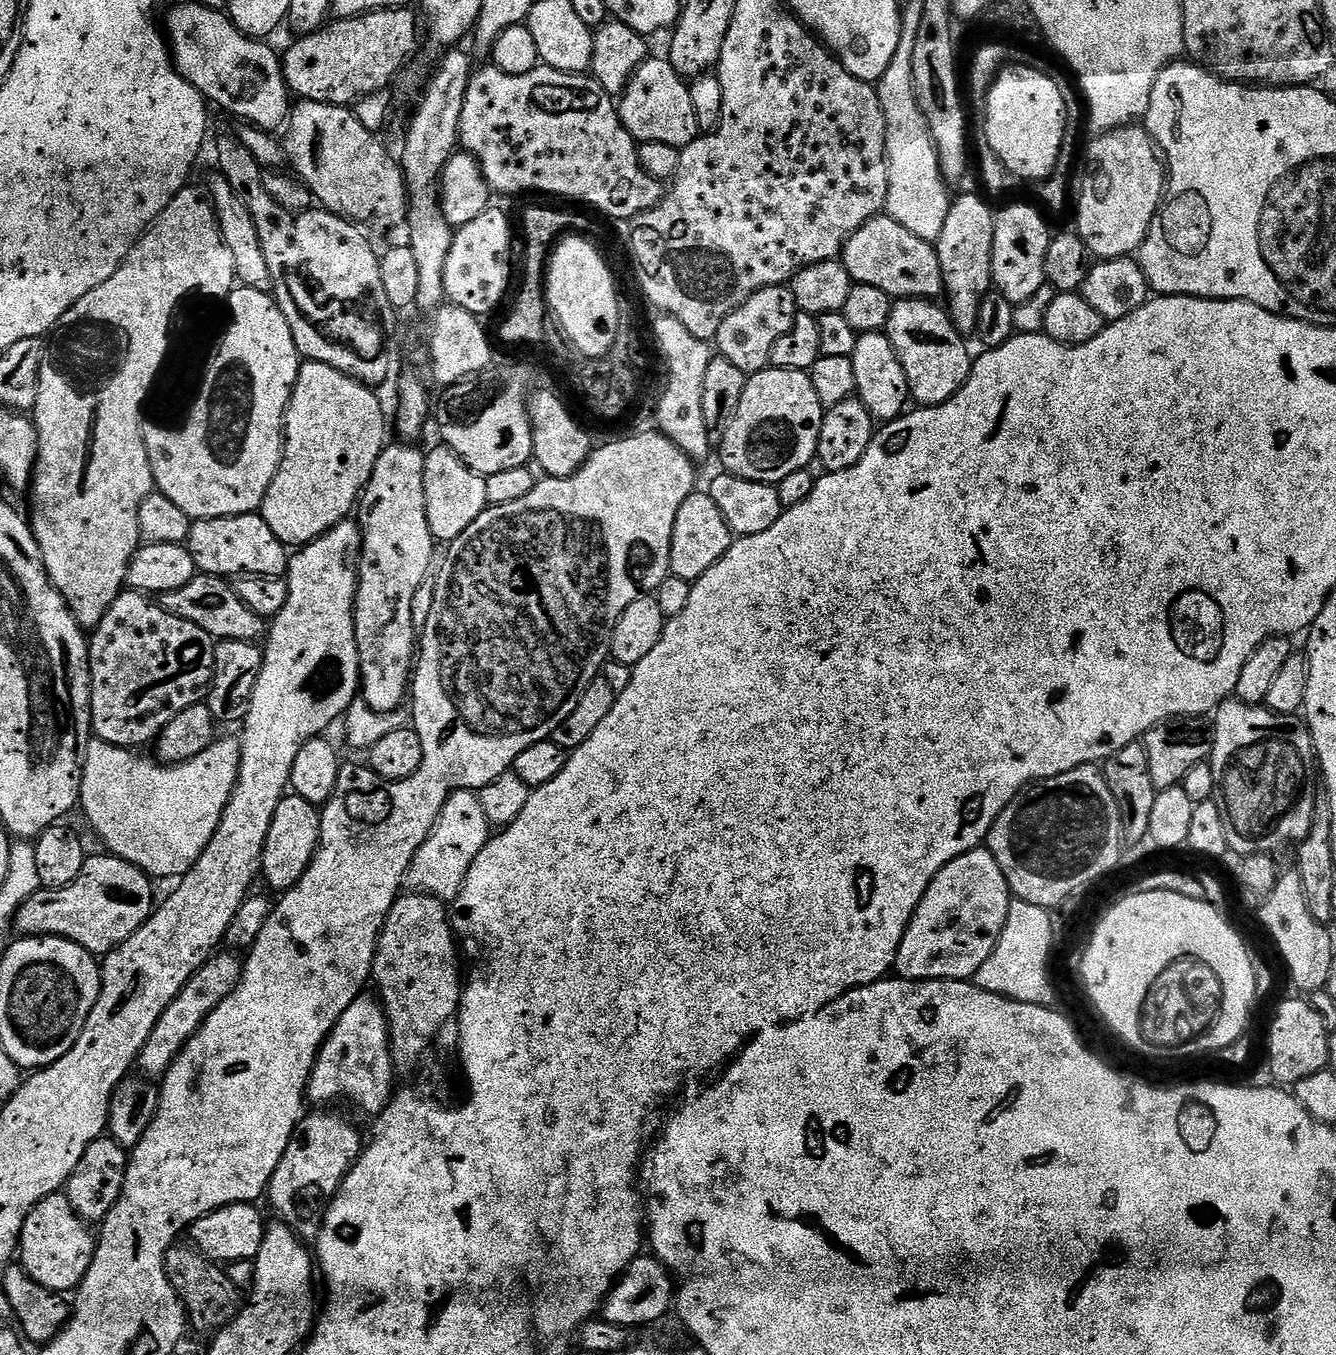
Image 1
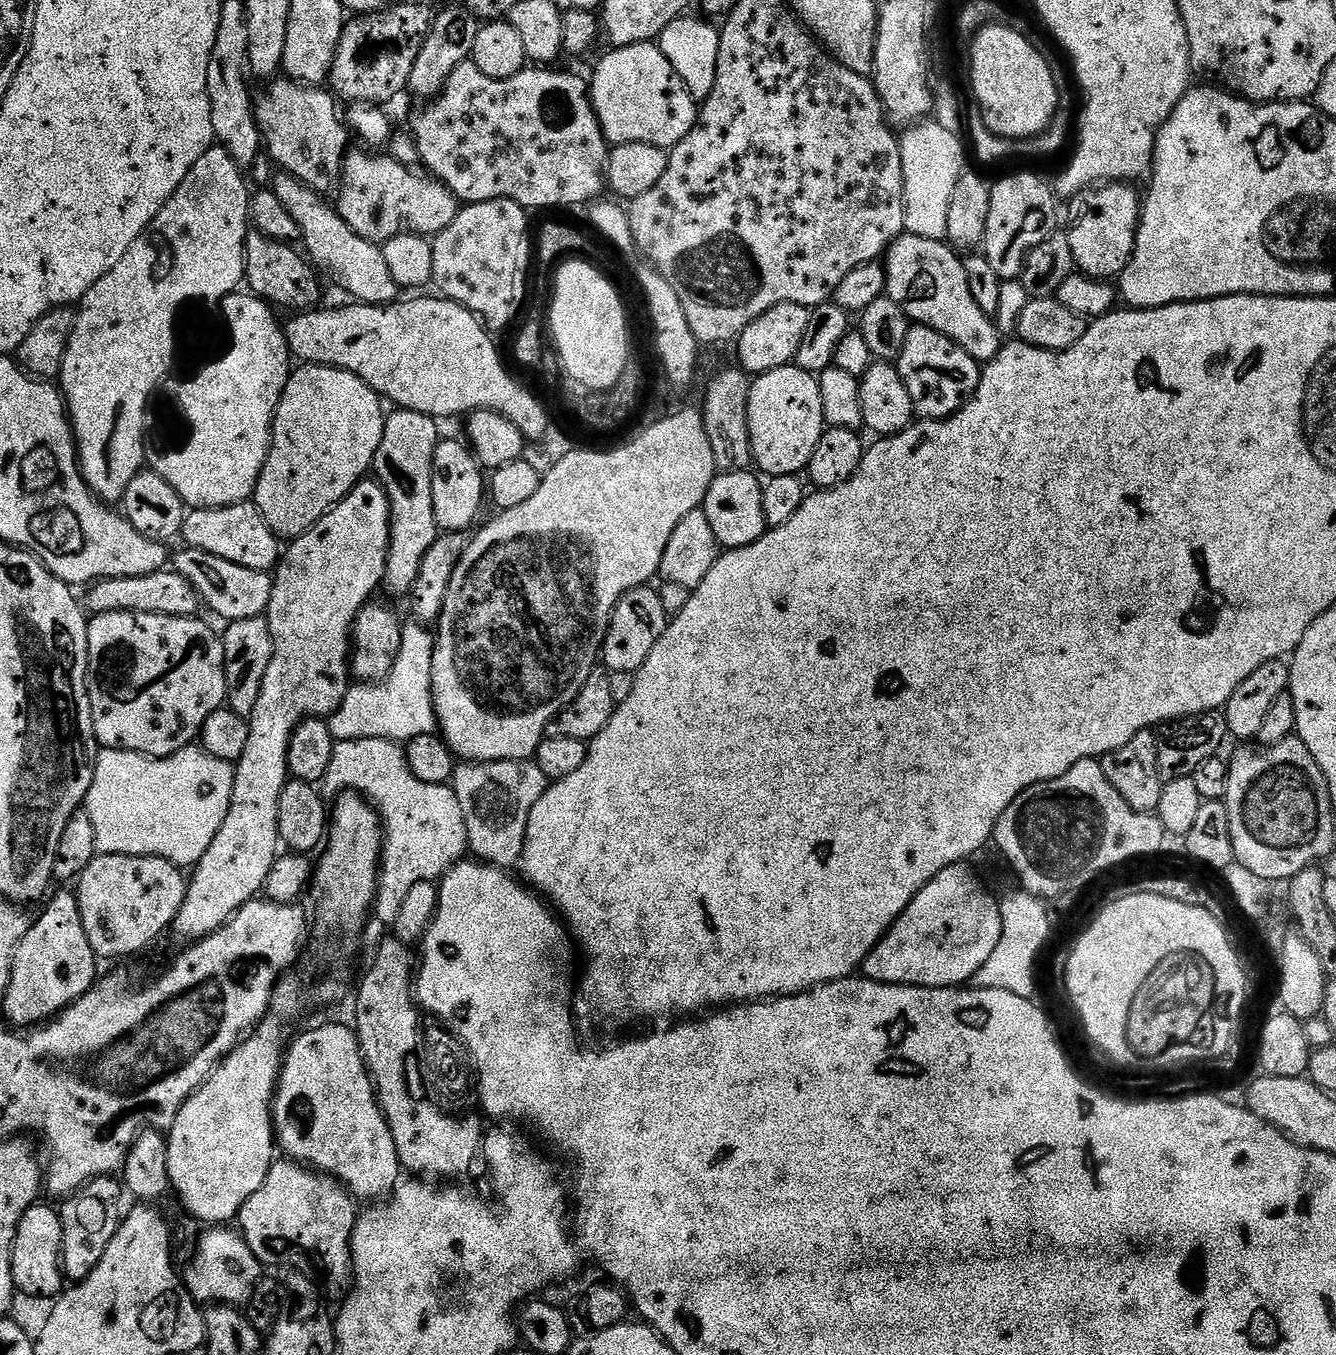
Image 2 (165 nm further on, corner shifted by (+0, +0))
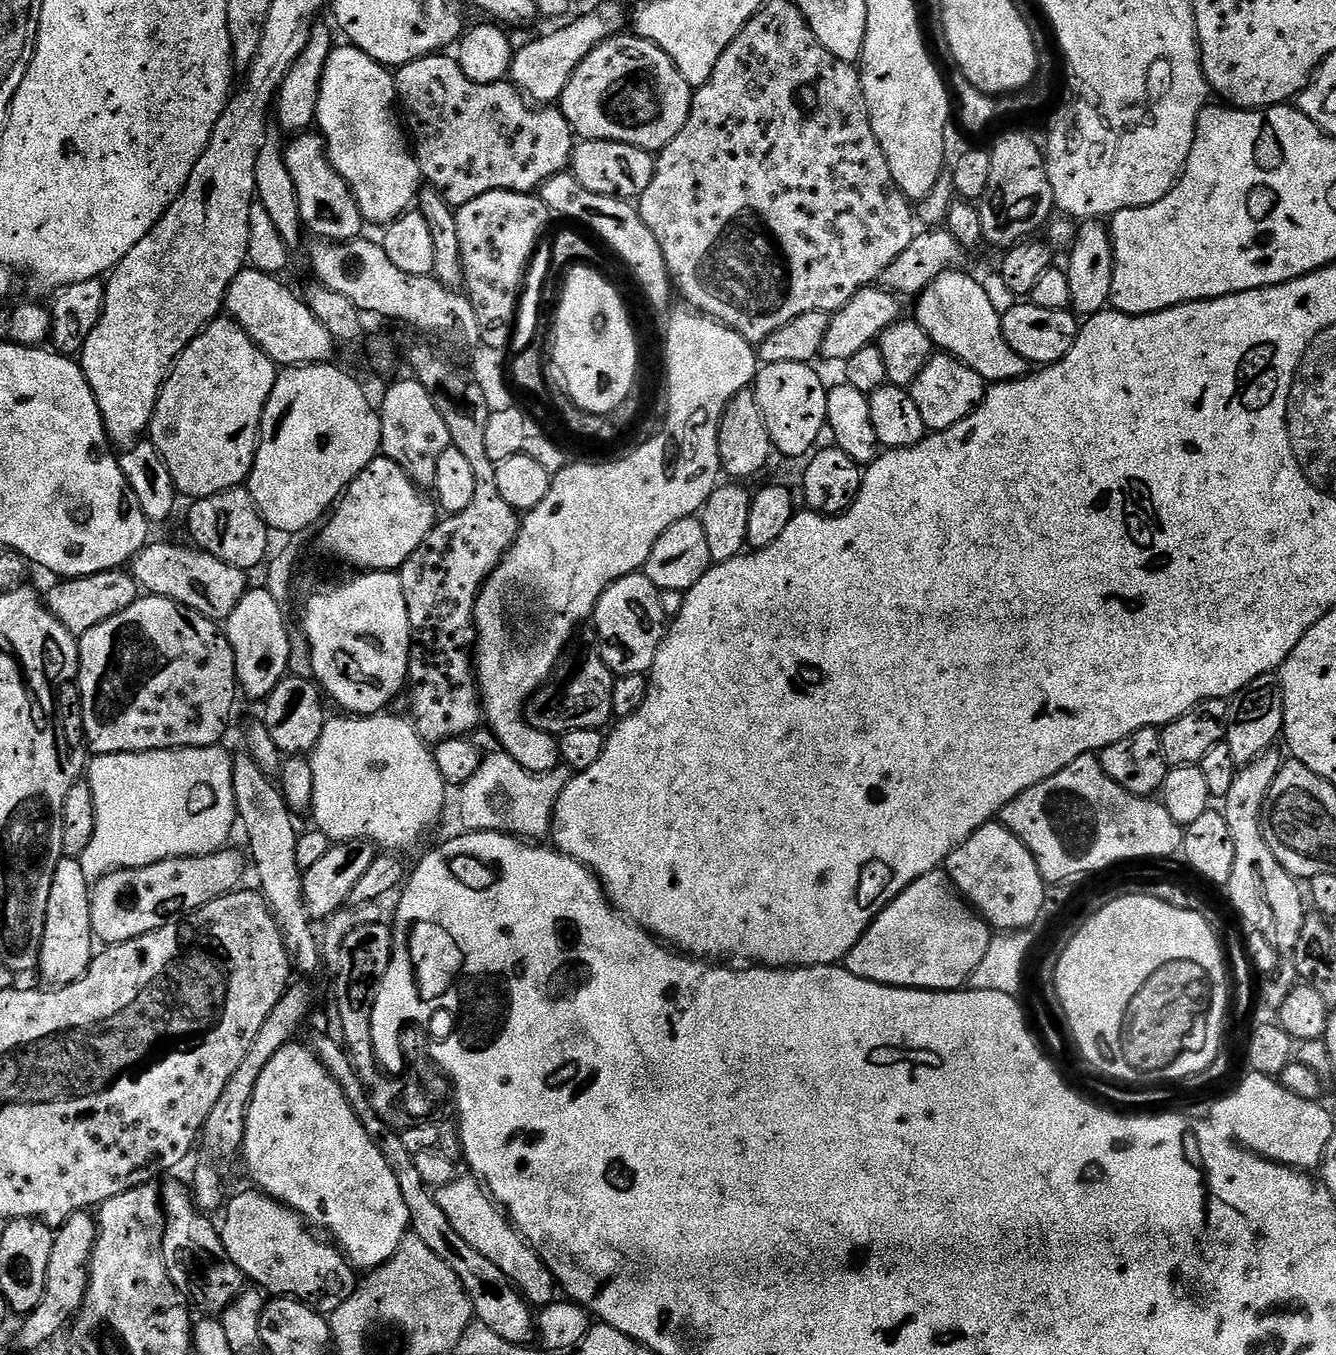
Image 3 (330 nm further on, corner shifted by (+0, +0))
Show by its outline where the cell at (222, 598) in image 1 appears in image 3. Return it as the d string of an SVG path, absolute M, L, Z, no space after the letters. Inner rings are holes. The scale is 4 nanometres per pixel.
M126 570L99 572L93 576L73 576L61 579L46 592L46 607L52 611L54 618L66 626L73 636L79 638L94 626L114 618L114 614L122 614L126 606L130 606L141 595L142 589L136 579Z

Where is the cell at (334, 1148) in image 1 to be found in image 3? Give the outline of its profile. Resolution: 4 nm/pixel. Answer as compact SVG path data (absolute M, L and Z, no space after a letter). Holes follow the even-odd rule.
M259 1190L251 1191L240 1192L233 1200L231 1197L227 1201L223 1209L224 1224L219 1225L220 1237L226 1246L226 1254L230 1254L234 1266L242 1270L245 1281L251 1282L269 1297L292 1297L321 1314L330 1314L338 1310L338 1306L342 1306L342 1302L346 1302L346 1298L354 1294L358 1283L357 1269L348 1263L348 1257L335 1243L323 1244L322 1241L316 1240L317 1233L310 1230L304 1217L299 1216L293 1208L279 1204L273 1196L265 1196Z

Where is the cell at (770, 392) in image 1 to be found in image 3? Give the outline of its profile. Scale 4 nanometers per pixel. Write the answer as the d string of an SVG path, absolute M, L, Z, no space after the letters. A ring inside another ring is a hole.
M778 362L763 365L757 371L754 391L758 406L762 406L762 418L766 422L770 442L779 455L781 452L784 456L807 457L817 447L816 439L819 438L820 431L825 431L828 422L828 388L814 369L812 364Z

